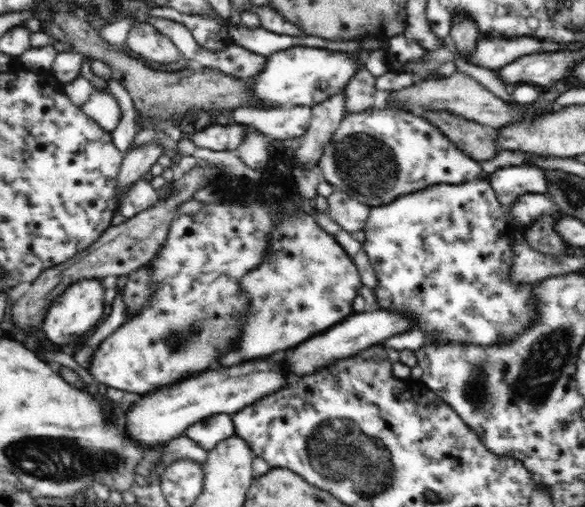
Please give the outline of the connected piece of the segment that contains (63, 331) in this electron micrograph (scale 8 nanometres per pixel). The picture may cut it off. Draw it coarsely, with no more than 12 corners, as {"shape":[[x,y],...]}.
{"shape":[[99,279],[72,282],[49,306],[43,332],[79,340],[103,318]]}

